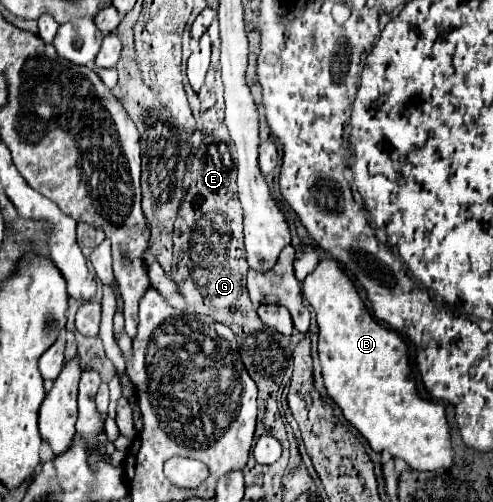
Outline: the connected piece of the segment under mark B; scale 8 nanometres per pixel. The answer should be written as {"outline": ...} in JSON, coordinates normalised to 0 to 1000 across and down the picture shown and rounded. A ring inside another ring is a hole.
{"outline":[[[651,518],[615,558],[611,578],[643,625],[647,717],[663,785],[692,813],[700,837],[744,873],[765,904],[785,896],[842,936],[911,932],[919,896],[903,809],[850,793],[817,673],[757,633],[680,518]]]}

